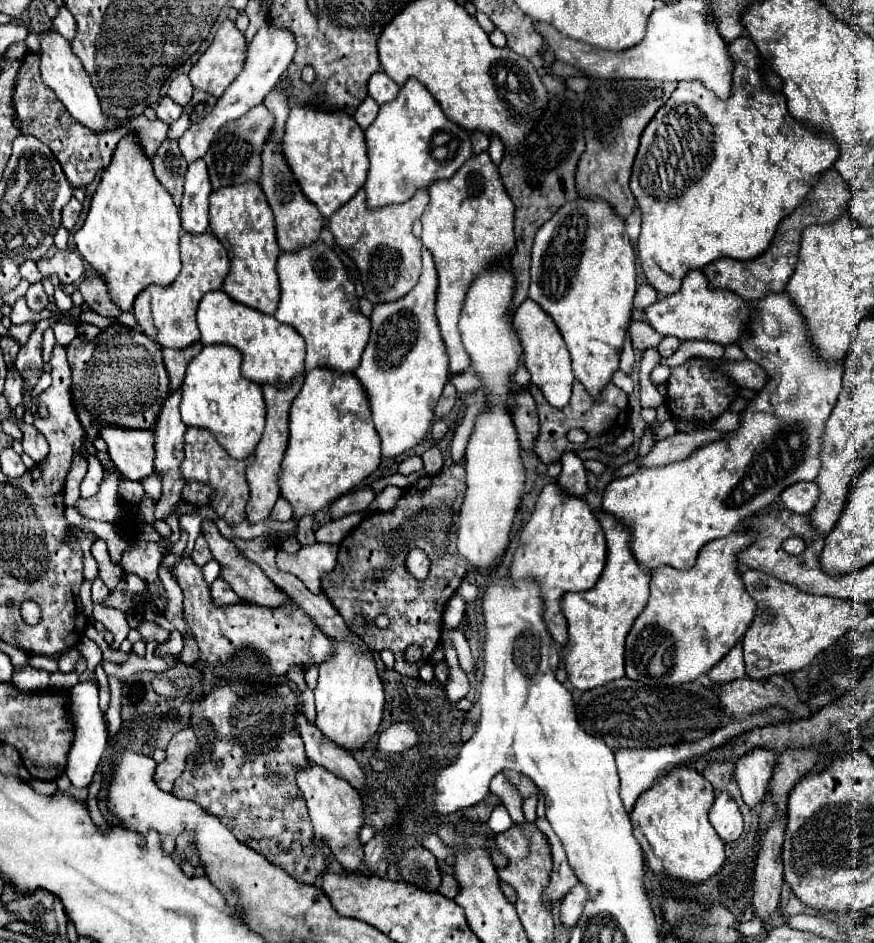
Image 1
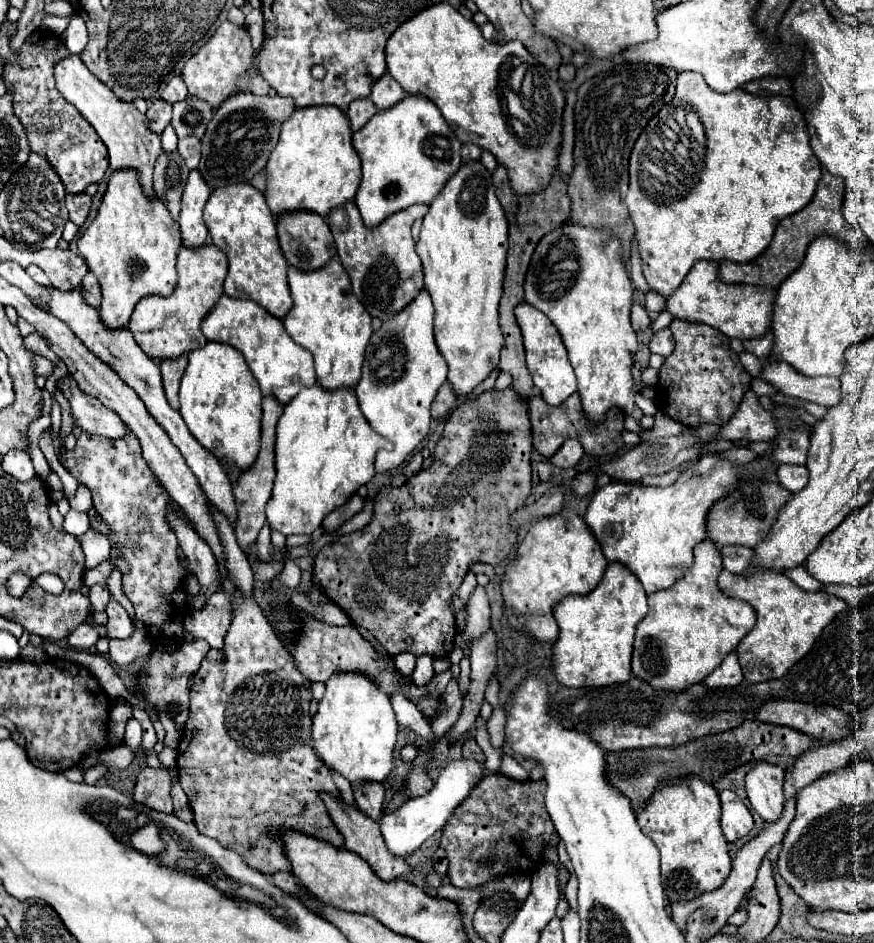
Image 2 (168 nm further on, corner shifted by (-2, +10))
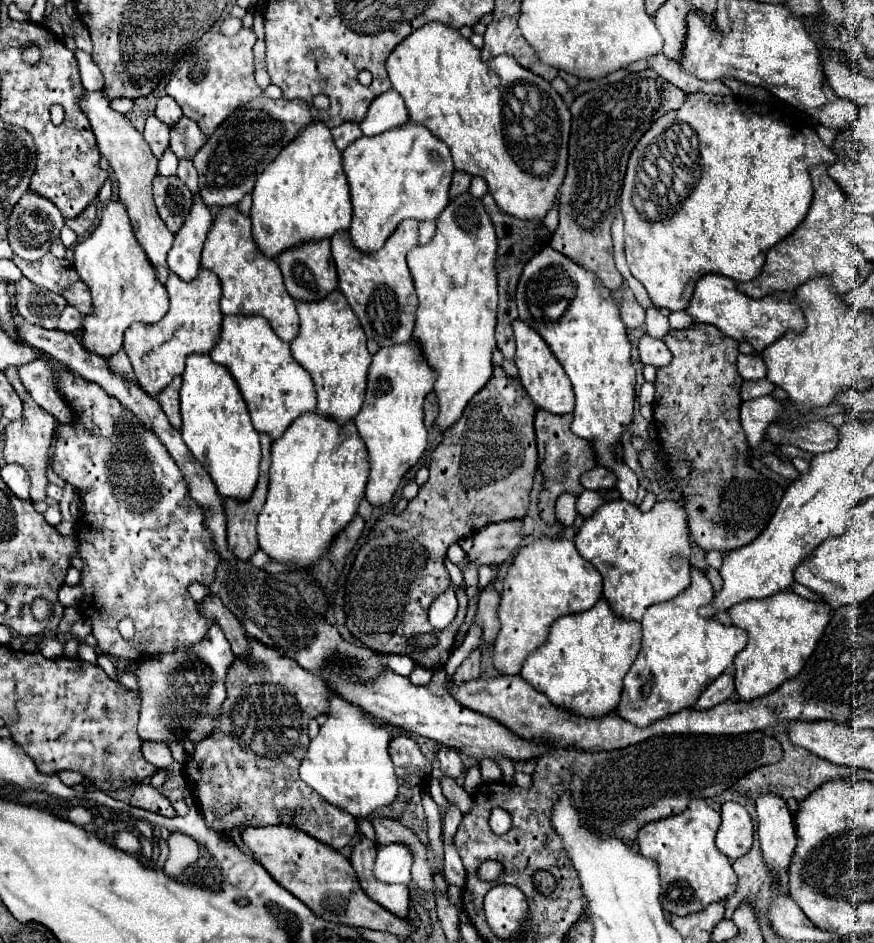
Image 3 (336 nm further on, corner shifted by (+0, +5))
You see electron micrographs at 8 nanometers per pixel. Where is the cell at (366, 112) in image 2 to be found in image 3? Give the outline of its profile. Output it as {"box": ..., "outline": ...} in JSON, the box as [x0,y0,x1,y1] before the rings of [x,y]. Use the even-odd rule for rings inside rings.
{"box":[331,124,363,150],"outline":[[[341,124],[337,128],[331,130],[333,138],[335,138],[335,144],[339,150],[345,150],[353,140],[361,138],[363,132],[361,132],[361,126],[359,124]]]}

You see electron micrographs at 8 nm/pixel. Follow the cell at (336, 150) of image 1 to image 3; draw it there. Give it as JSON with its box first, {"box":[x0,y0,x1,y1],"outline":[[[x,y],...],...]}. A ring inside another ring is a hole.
{"box":[253,120,351,258],"outline":[[[313,120],[305,126],[293,144],[287,144],[269,168],[257,178],[253,188],[253,238],[265,256],[275,258],[279,252],[301,244],[301,240],[331,238],[351,224],[351,196],[341,166],[341,152],[333,144],[331,130],[325,122]]]}

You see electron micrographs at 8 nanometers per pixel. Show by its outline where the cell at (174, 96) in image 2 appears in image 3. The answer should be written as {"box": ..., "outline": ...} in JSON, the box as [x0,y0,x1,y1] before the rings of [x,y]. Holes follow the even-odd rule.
{"box":[155,96,183,126],"outline":[[[161,96],[159,102],[157,102],[157,108],[155,108],[155,116],[161,122],[165,122],[167,126],[173,126],[183,116],[183,112],[181,112],[179,104],[171,96]]]}

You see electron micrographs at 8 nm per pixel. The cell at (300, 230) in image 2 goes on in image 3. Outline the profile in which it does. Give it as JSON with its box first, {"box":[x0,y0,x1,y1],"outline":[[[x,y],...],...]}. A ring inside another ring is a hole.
{"box":[277,238,337,300],"outline":[[[329,238],[303,242],[303,244],[297,244],[289,250],[283,250],[277,256],[277,264],[283,272],[285,286],[295,300],[321,300],[329,292],[337,290],[337,272],[335,272],[335,262],[331,256]]]}

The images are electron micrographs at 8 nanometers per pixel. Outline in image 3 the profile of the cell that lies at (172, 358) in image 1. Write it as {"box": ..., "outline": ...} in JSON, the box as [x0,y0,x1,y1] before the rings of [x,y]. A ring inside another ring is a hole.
{"box":[157,376,181,428],"outline":[[[175,376],[169,386],[165,386],[159,394],[157,400],[167,414],[169,422],[173,428],[181,428],[181,416],[179,416],[179,388],[181,388],[181,376]]]}

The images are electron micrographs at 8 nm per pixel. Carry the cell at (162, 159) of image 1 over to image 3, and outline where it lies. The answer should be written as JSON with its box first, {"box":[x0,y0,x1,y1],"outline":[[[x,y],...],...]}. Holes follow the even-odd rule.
{"box":[153,174,193,234],"outline":[[[157,174],[153,180],[153,198],[157,212],[173,234],[181,228],[191,208],[191,196],[193,194],[189,194],[189,188],[185,188],[177,176]]]}

